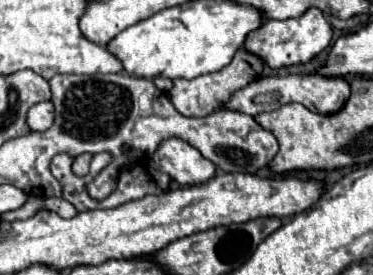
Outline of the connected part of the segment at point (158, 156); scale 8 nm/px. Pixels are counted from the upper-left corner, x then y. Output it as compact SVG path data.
M169 138L149 158L149 166L169 174L183 186L203 184L215 176L215 164L201 156L201 152L179 138Z

